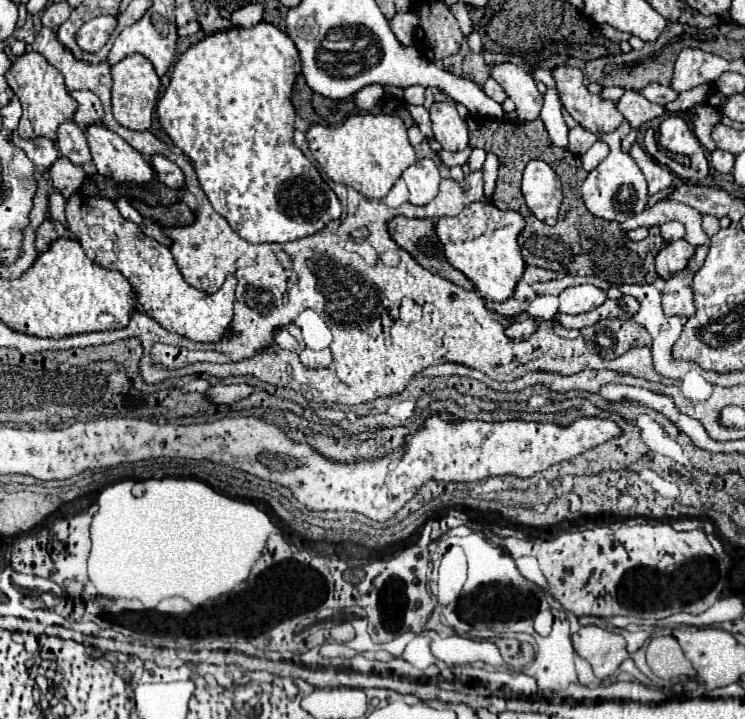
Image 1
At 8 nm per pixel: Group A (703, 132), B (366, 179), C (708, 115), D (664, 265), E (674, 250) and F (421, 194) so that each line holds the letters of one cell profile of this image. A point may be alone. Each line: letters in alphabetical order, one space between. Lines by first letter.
A C
B
D E
F

